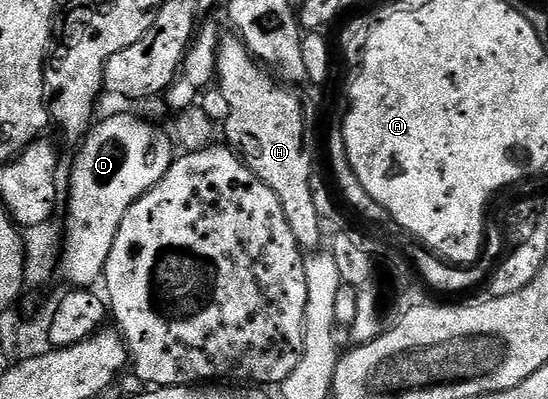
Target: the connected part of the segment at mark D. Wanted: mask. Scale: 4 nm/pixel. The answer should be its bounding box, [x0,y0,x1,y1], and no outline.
[59,115,173,289]

